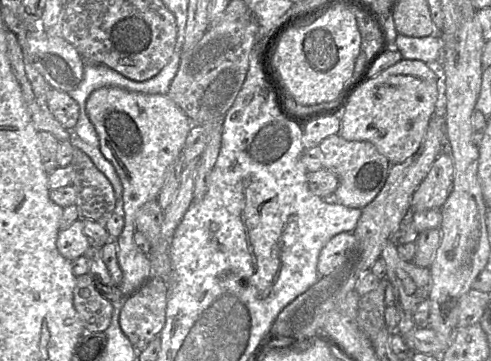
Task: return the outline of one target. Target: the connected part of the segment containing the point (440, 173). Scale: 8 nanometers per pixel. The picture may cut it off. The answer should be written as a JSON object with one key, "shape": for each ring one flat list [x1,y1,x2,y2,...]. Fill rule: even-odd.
{"shape":[[443,151,415,190,411,199,411,212,441,209,450,194,453,177,453,159,448,151]]}

